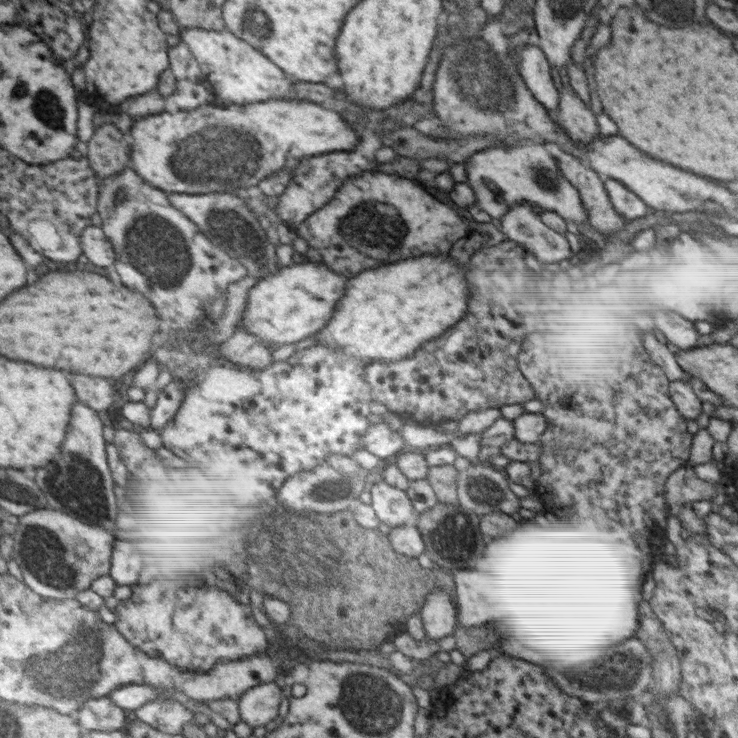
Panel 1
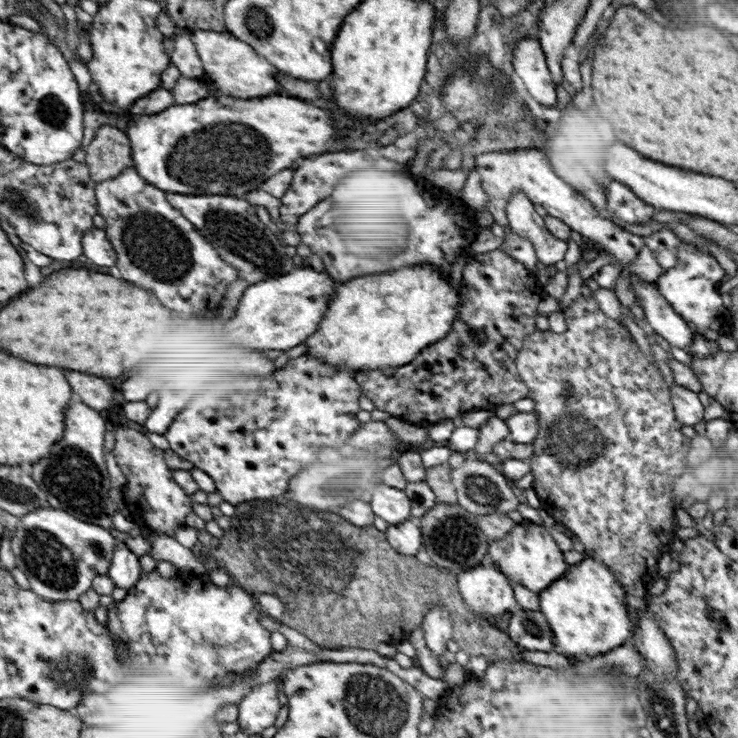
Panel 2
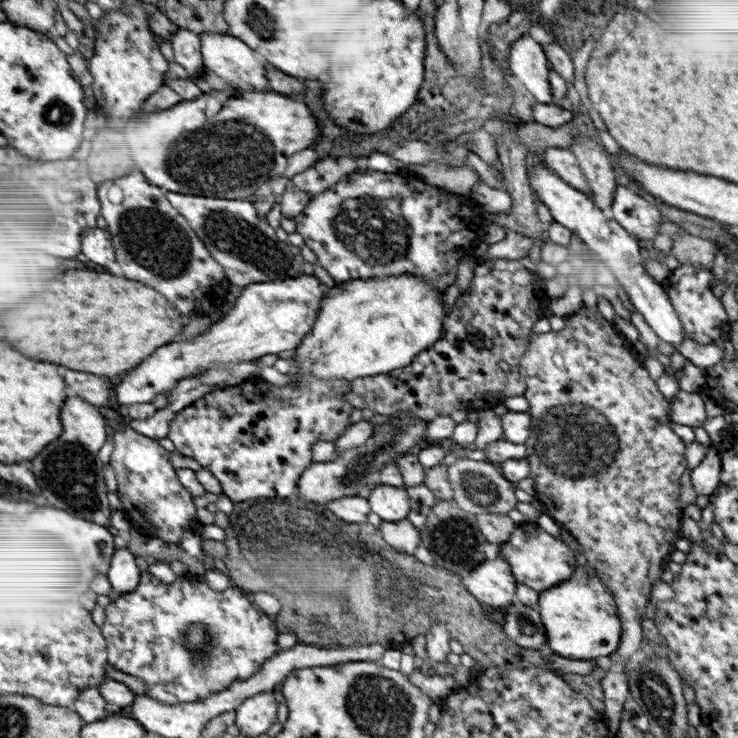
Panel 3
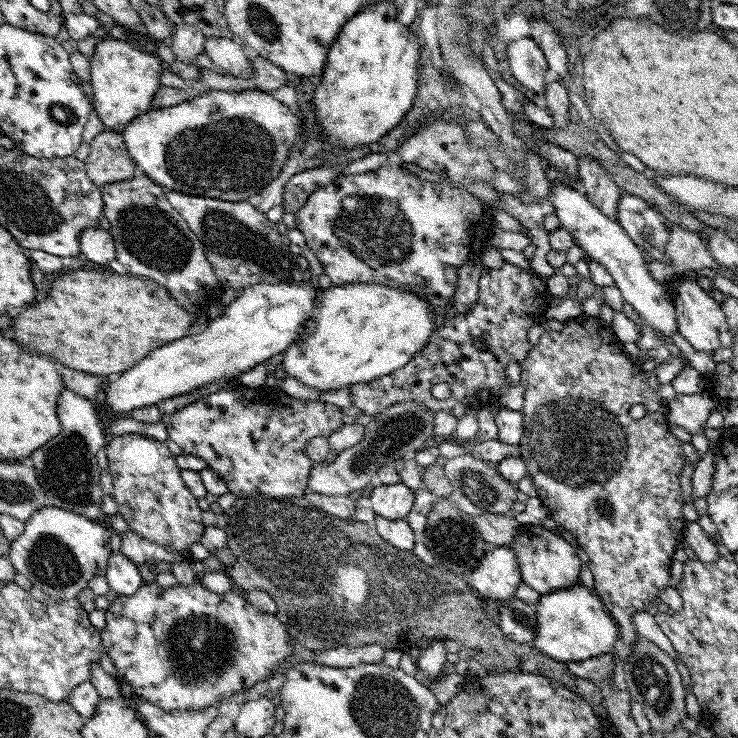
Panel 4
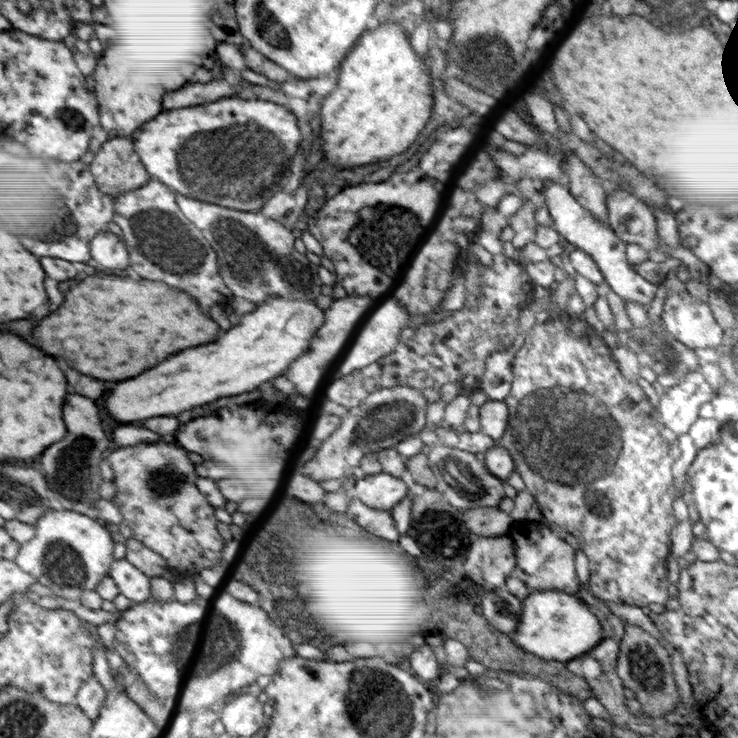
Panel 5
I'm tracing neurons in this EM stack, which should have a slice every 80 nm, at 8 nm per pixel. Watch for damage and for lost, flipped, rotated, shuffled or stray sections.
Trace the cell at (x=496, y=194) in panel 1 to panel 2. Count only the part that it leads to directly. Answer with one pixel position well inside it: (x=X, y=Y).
(x=503, y=174)

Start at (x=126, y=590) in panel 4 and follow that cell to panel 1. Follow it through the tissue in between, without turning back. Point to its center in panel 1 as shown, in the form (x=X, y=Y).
(x=128, y=561)

